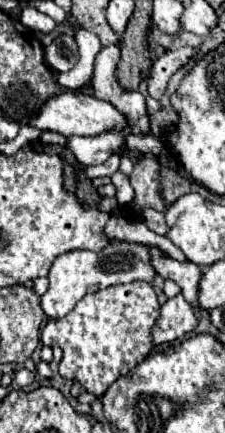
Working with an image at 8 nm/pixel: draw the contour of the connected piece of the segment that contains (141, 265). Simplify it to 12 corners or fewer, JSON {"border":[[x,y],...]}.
{"border":[[113,242],[57,256],[41,296],[65,318],[101,288],[151,282],[149,248]]}

